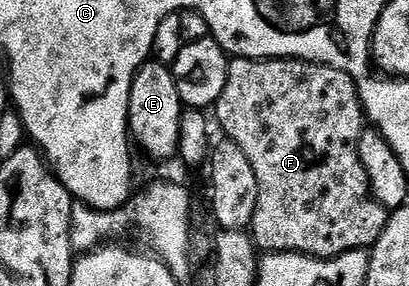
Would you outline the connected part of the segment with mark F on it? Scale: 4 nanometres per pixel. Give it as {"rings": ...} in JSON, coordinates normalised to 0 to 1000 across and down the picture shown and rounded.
{"rings":[[[575,199],[560,220],[555,304],[526,371],[531,423],[540,434],[548,476],[575,497],[604,542],[614,587],[623,598],[623,626],[633,640],[633,710],[623,724],[614,825],[631,867],[650,888],[663,885],[746,885],[753,899],[802,906],[826,899],[834,885],[856,885],[861,871],[900,874],[919,857],[922,839],[936,822],[941,787],[951,776],[954,748],[939,717],[927,717],[902,657],[902,615],[883,566],[878,500],[883,469],[897,437],[892,385],[883,360],[883,329],[873,287],[853,255],[829,248],[807,227],[780,227],[770,213],[731,213],[672,199],[665,206],[631,206],[623,199]]]}

